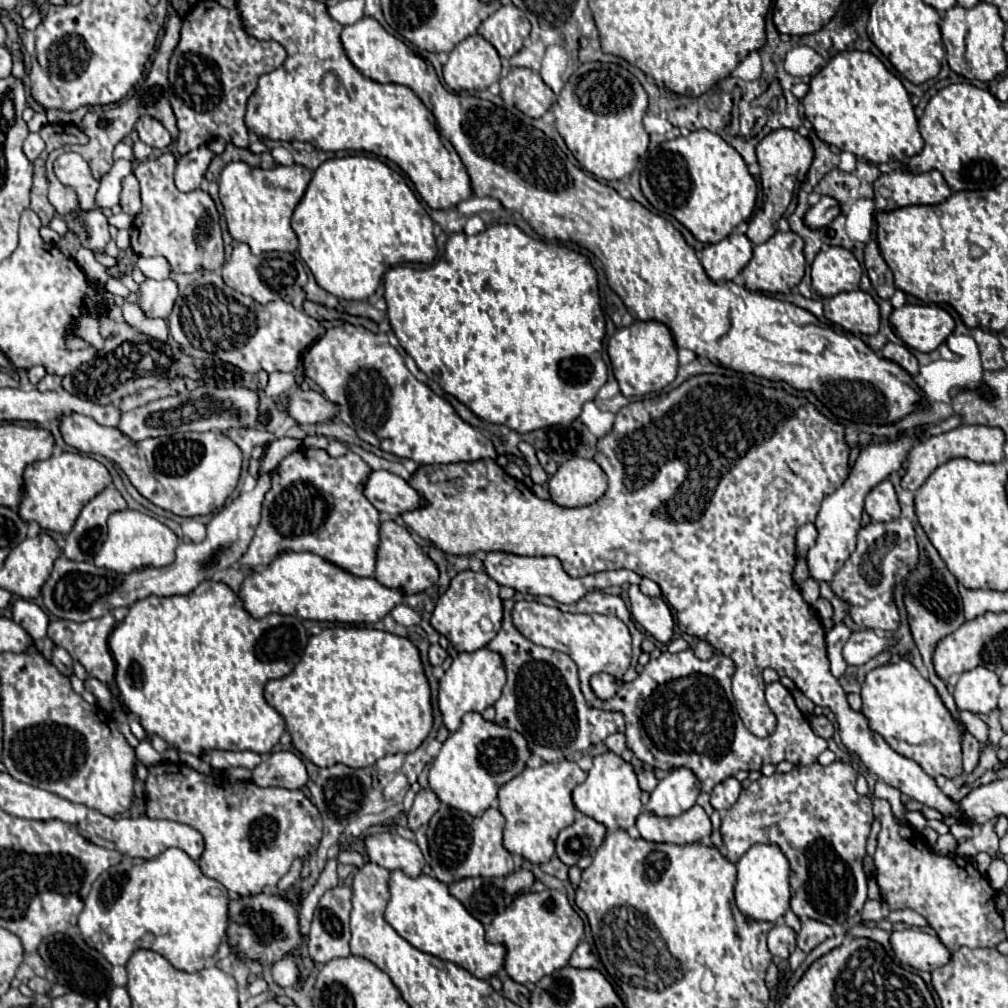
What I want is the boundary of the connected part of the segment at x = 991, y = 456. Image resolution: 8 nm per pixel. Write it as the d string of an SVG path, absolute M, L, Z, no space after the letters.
M958 426L950 432L938 434L938 436L930 436L924 442L916 442L910 452L908 452L908 468L906 474L902 476L902 488L904 490L918 490L926 478L944 462L952 460L952 458L968 458L974 462L1002 462L1004 460L1004 432L1000 428L990 428L990 426Z

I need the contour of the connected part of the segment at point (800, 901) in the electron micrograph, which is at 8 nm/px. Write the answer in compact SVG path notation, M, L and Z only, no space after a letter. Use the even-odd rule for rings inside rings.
M840 760L832 762L830 766L822 766L818 762L814 762L812 766L794 766L794 770L788 774L774 772L770 778L760 776L746 790L742 790L738 802L722 814L720 836L724 840L726 858L730 862L736 864L752 844L776 844L784 854L796 858L800 866L806 866L810 874L810 880L806 880L802 890L806 892L806 896L794 894L790 900L792 912L800 920L812 918L828 926L844 924L856 914L860 914L862 906L868 900L866 874L862 862L866 856L866 840L870 834L870 826L874 822L874 814L872 814L872 798L860 796L854 790L856 776L858 772L848 762Z

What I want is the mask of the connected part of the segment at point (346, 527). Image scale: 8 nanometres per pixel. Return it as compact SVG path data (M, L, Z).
M300 448L286 456L272 472L272 488L262 504L262 520L240 562L262 568L286 550L312 552L354 576L372 578L380 524L378 510L362 494L362 482L368 474L370 468L354 452L332 458L326 450Z

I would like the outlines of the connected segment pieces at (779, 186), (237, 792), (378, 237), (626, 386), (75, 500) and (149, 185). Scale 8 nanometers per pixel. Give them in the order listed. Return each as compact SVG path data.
M780 128L770 132L758 146L756 146L756 154L758 154L758 164L760 164L760 180L764 186L764 204L762 208L756 212L756 216L748 222L748 232L746 236L754 242L754 244L762 244L766 242L774 232L776 232L776 224L782 218L782 214L786 212L786 208L790 206L790 200L794 196L794 188L798 189L803 181L805 181L808 168L814 156L812 144L808 138L800 136L796 130L788 130L788 128Z
M158 762L148 768L146 778L146 814L150 818L174 820L198 830L204 838L204 852L198 866L204 876L218 880L226 890L240 896L258 894L266 888L276 888L278 880L290 870L296 856L314 854L322 838L322 820L316 806L302 794L302 790L260 788L254 782L226 782L216 776L196 772L186 764Z
M366 156L334 158L320 164L304 198L292 214L292 228L300 240L298 252L314 274L316 284L344 300L366 300L372 296L386 272L386 266L390 268L402 262L430 264L436 258L432 226L432 218L426 214L404 178L378 158Z
M634 322L626 328L618 328L616 334L608 340L608 356L624 396L644 396L658 392L676 378L676 344L670 330L660 322Z
M64 452L42 462L34 462L24 470L22 502L18 506L18 514L24 518L24 522L38 522L42 530L66 536L72 530L84 502L92 500L110 482L112 478L100 462L78 452Z
M162 154L154 160L144 160L134 166L134 174L142 188L142 210L134 218L132 250L138 256L164 256L172 272L194 272L200 268L216 270L224 264L222 232L214 200L204 190L190 194L174 186L176 160L172 154Z

